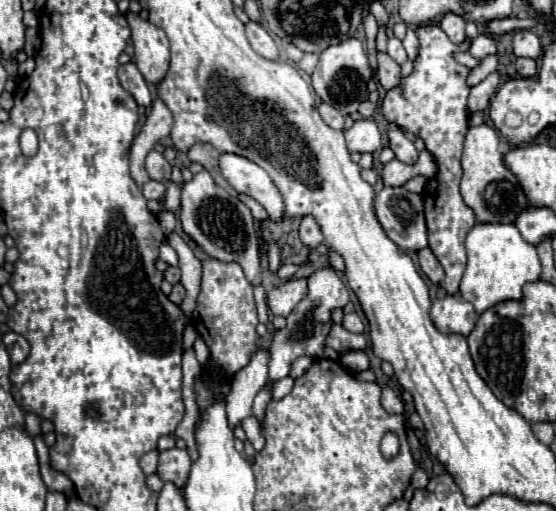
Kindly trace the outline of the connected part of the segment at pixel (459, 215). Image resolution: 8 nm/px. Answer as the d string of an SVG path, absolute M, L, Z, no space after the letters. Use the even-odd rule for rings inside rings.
M422 26L422 28L418 28L416 30L416 34L418 34L418 40L420 40L420 54L418 54L418 58L414 60L414 72L408 76L408 78L402 78L402 84L398 86L398 88L394 88L394 90L390 90L390 92L386 92L386 96L384 96L384 100L382 100L382 112L384 112L384 118L390 122L390 124L396 124L396 126L400 126L400 128L406 128L408 132L412 132L412 134L416 134L416 136L420 136L424 142L426 142L426 148L434 154L434 158L436 158L436 162L438 162L438 174L436 174L436 182L428 182L432 188L426 188L426 190L430 190L430 196L432 196L432 204L426 204L426 210L424 210L424 214L426 214L426 224L428 224L428 244L430 244L430 248L432 248L432 252L436 254L436 258L440 260L440 264L444 266L444 270L446 270L446 278L440 282L440 286L448 292L448 294L458 294L458 286L460 286L460 278L462 278L462 274L464 274L464 268L466 268L466 252L464 252L464 240L466 240L466 234L472 230L472 226L476 224L476 216L474 216L474 212L464 204L464 200L462 200L462 196L460 196L460 190L458 190L458 184L460 184L460 178L462 178L462 166L460 166L460 158L462 158L462 142L464 142L464 136L466 136L466 130L468 130L468 126L466 126L466 122L468 122L468 114L466 114L466 100L468 100L468 92L470 92L470 88L468 88L468 84L466 84L466 76L470 74L470 68L466 68L466 66L462 66L462 64L458 64L454 58L452 58L452 54L454 52L458 52L458 50L468 50L470 48L470 40L466 40L464 44L452 44L450 42L450 38L440 30L440 26Z

